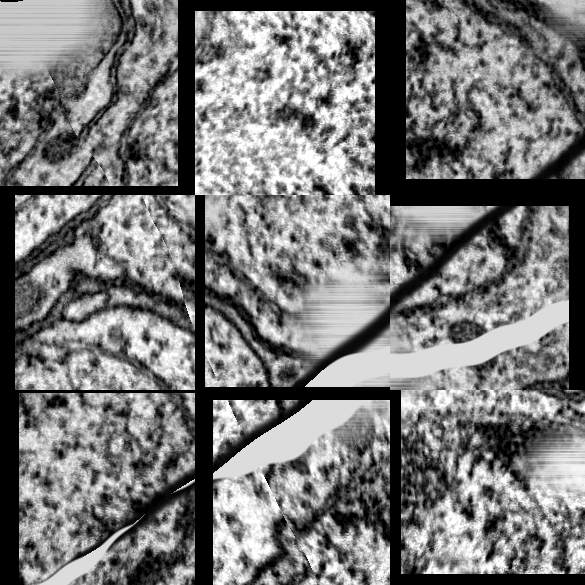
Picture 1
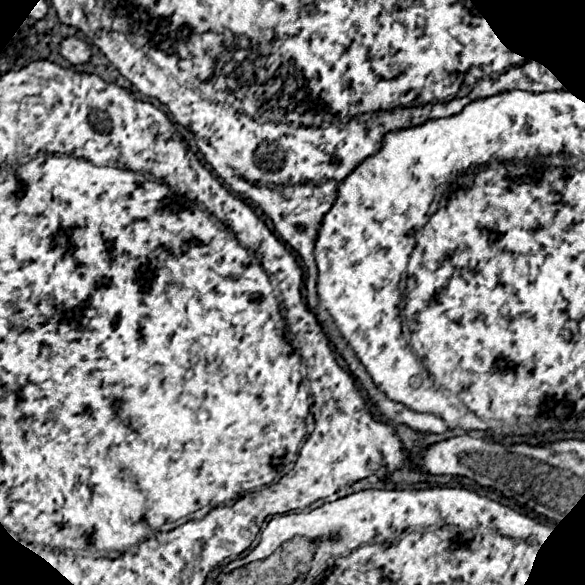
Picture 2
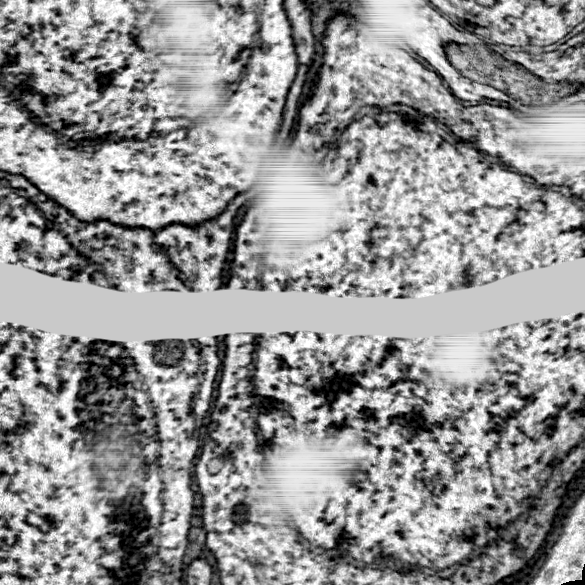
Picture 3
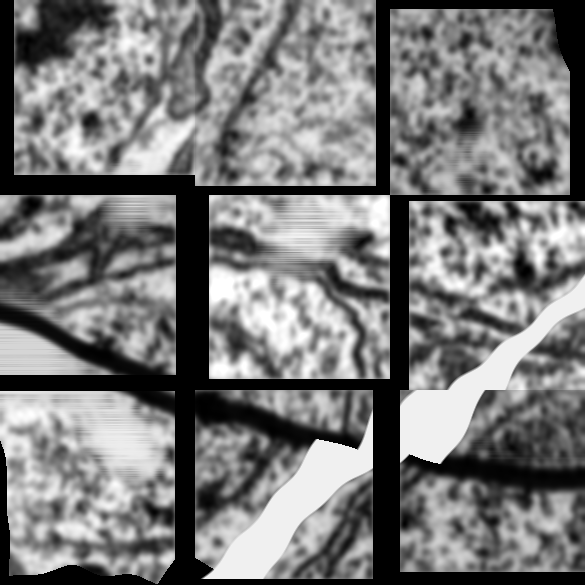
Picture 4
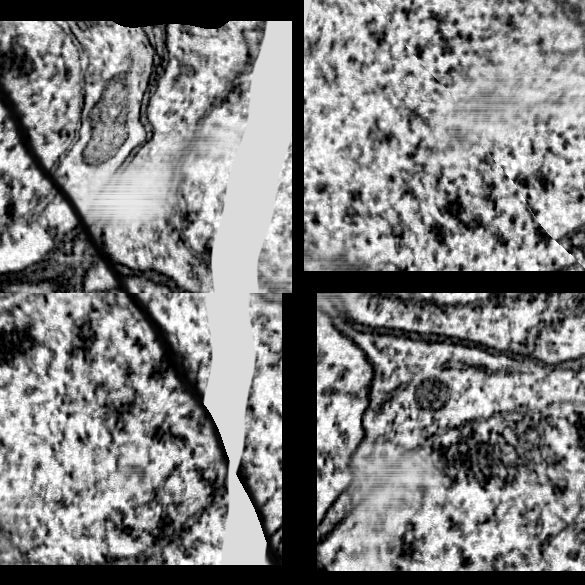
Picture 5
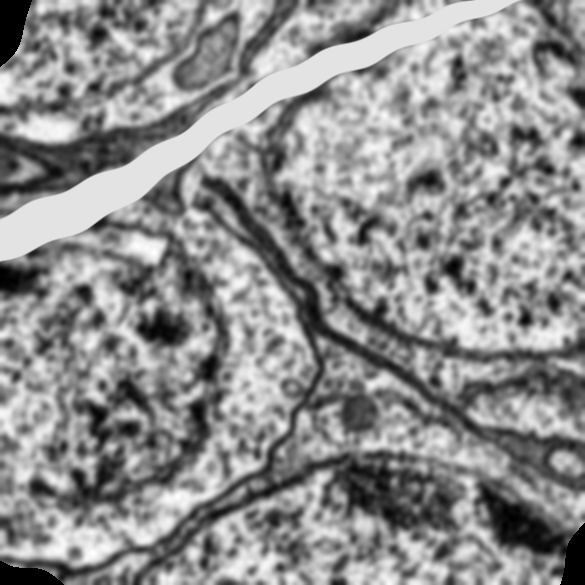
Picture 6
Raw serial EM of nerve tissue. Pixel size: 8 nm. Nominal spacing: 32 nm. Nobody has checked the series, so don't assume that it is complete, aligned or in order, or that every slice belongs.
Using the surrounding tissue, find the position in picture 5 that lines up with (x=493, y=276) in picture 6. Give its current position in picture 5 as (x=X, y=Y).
(x=493, y=204)

